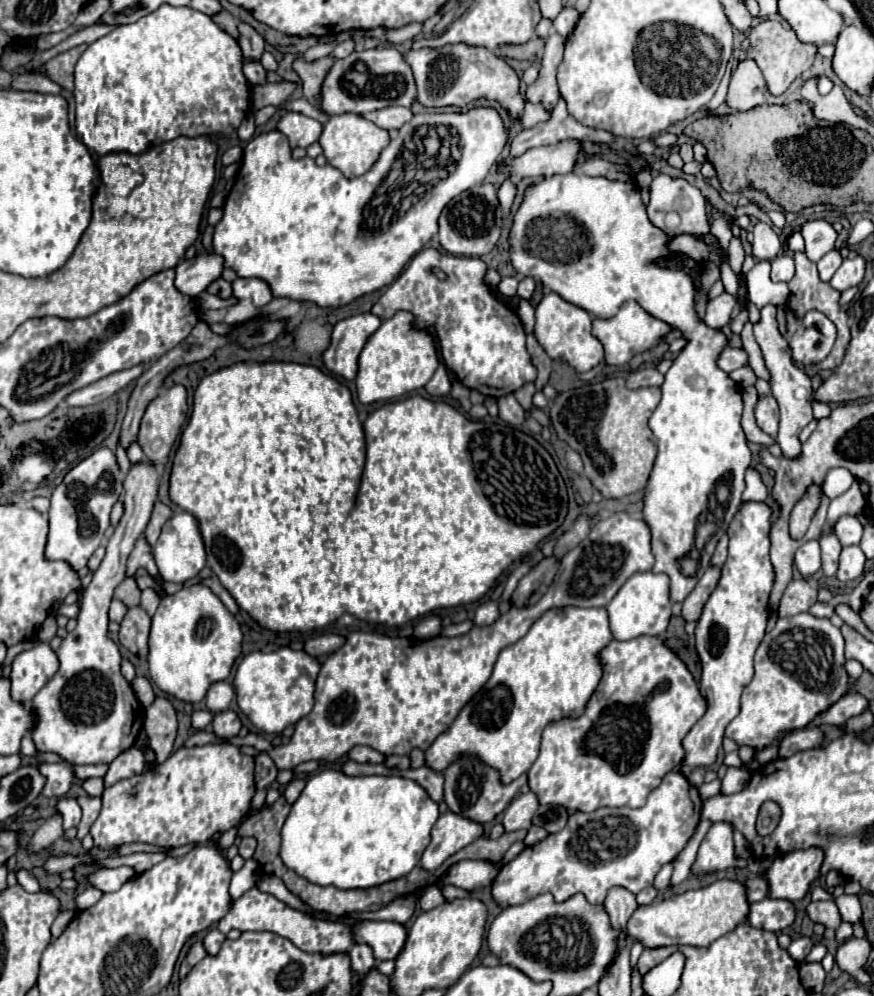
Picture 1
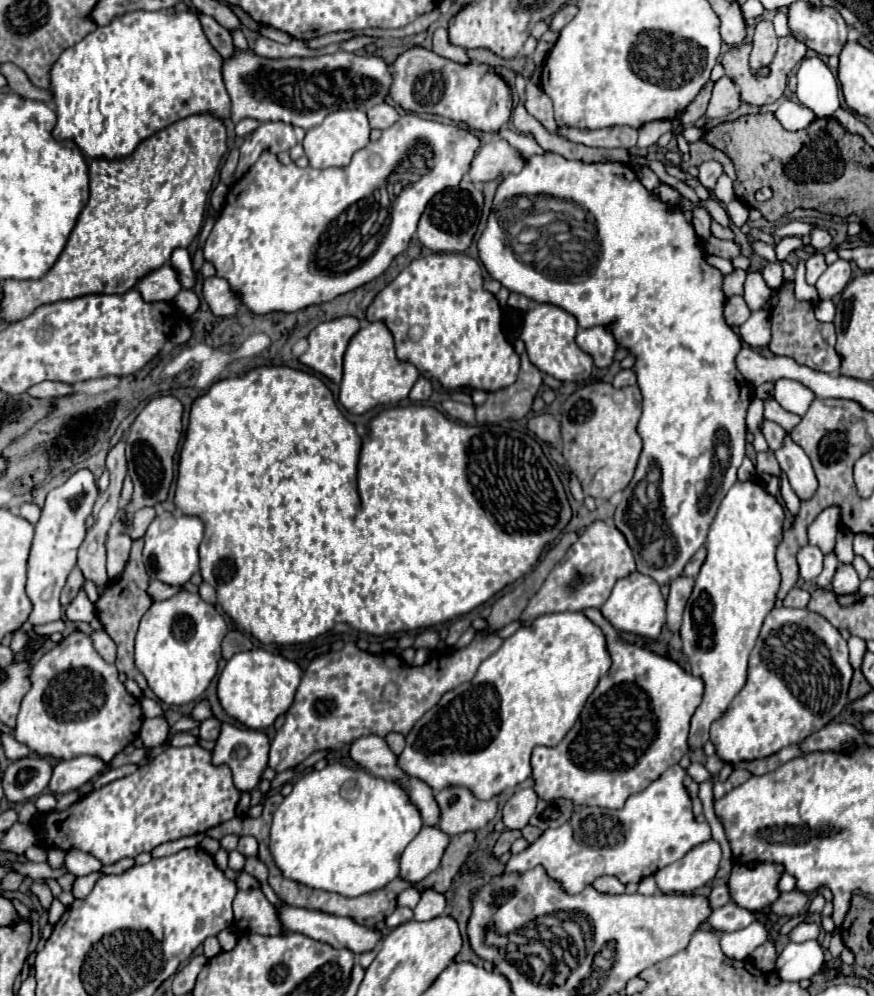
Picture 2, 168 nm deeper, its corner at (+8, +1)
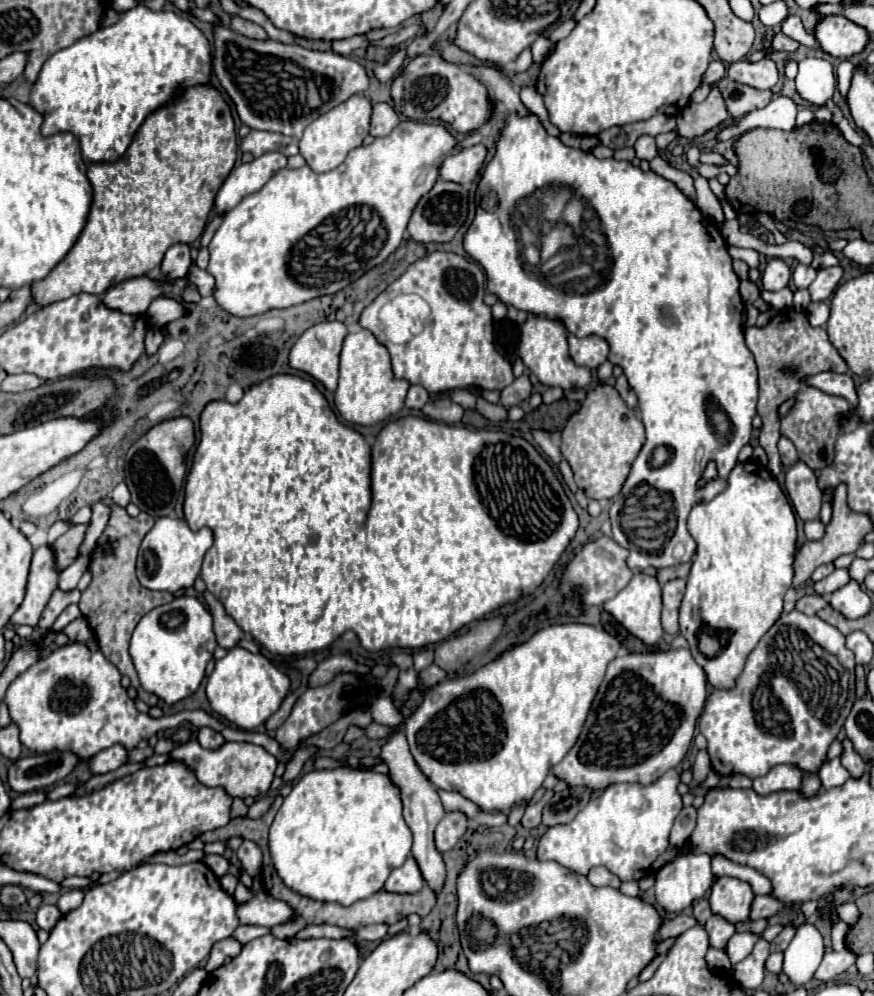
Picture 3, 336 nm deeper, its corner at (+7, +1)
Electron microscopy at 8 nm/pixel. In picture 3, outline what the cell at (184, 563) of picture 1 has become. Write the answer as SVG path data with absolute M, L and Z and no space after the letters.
M174 517L156 519L156 525L144 537L138 553L136 571L140 585L146 589L170 591L170 593L176 593L182 587L192 587L196 577L200 575L202 559L210 547L212 547L212 531L208 527L192 531L188 523L182 519Z

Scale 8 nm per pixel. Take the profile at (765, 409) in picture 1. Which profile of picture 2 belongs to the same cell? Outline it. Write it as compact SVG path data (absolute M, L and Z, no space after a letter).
M763 421L763 435L769 443L769 449L777 451L777 449L783 447L783 439L785 439L787 431L783 427L779 427L777 423L773 423L773 421Z

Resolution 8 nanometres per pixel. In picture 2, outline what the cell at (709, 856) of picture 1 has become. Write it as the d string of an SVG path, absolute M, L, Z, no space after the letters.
M707 841L691 849L681 861L667 865L655 873L657 887L661 893L691 895L695 889L707 885L719 867L721 847L717 841Z

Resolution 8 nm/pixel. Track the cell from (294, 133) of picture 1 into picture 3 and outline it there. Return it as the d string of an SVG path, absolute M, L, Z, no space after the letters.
M250 131L242 143L240 149L252 153L254 157L260 157L268 151L284 151L286 145L290 145L292 139L282 133L270 133L270 131Z

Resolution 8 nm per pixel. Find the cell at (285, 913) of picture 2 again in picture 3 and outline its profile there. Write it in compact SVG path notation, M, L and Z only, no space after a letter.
M256 893L252 901L238 907L238 919L242 925L276 927L290 921L290 917L294 917L294 909L268 893Z

